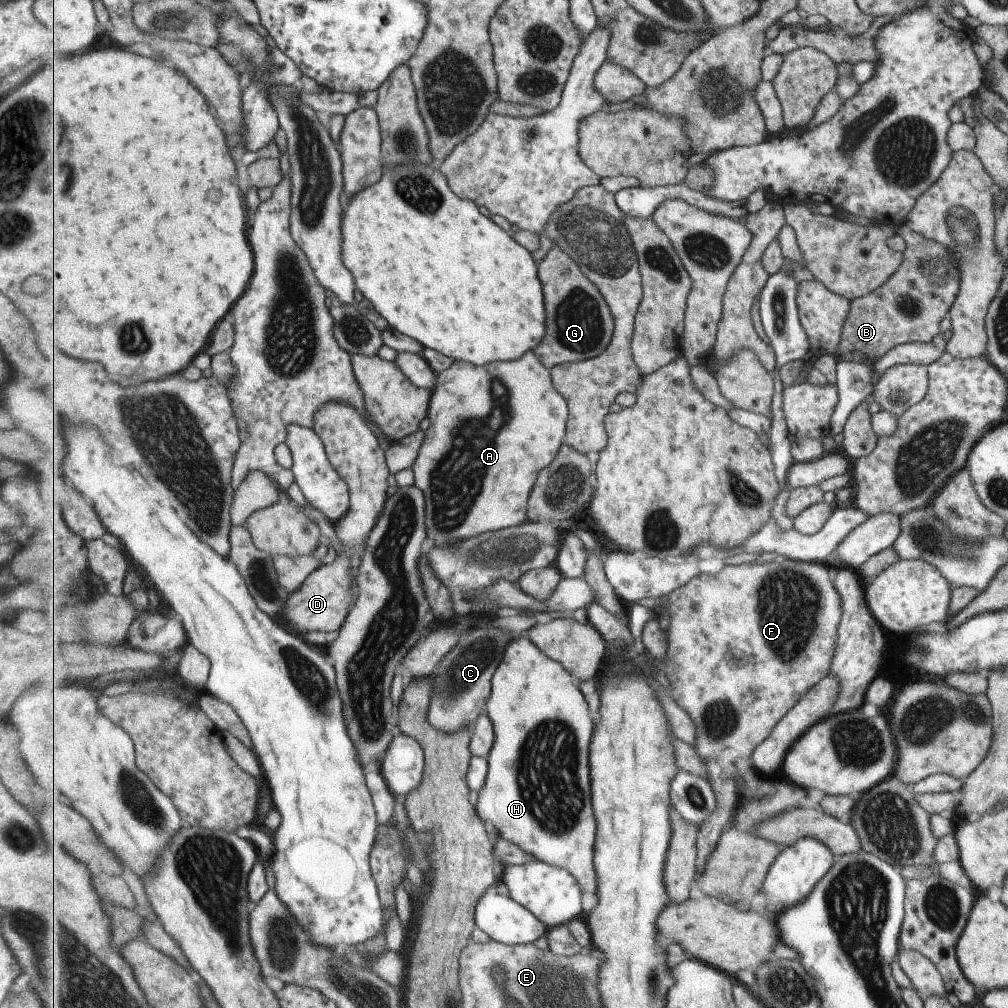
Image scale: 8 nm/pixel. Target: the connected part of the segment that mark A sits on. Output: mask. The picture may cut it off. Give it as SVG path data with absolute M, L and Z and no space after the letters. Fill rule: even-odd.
M529 351L522 359L516 361L498 361L487 366L475 366L467 361L456 361L453 366L438 374L437 384L432 391L430 400L430 425L426 431L419 456L414 464L416 481L426 496L426 525L429 536L425 546L428 553L431 549L439 547L449 549L471 537L483 536L491 531L501 531L509 527L516 527L528 520L528 504L530 494L533 492L539 473L549 468L559 454L560 448L566 442L568 420L570 419L570 405L567 399L555 388L552 371L549 370L537 356L536 352Z

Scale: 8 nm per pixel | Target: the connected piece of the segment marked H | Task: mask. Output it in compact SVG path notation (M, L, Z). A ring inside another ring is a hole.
M526 634L516 635L507 645L506 654L502 663L495 671L492 693L486 704L486 712L490 716L496 732L495 742L488 756L488 777L485 786L476 797L476 808L485 823L491 826L497 838L505 839L523 847L529 854L550 865L567 869L576 876L585 894L597 894L597 874L595 874L595 838L597 838L597 820L593 814L593 802L591 802L591 768L589 768L589 746L595 734L595 724L591 720L589 704L583 696L582 688L578 685L575 677L559 662L547 656Z

